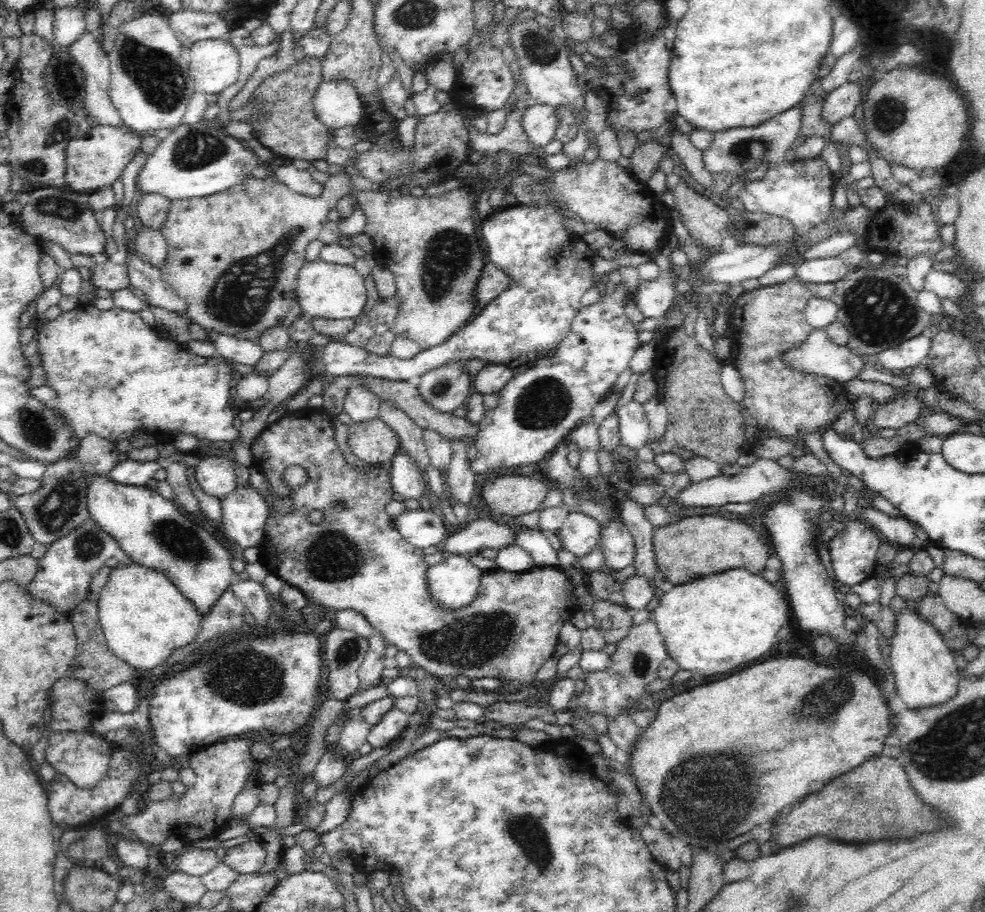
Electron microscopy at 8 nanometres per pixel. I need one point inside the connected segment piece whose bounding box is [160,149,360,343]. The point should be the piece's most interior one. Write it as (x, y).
(234, 257)

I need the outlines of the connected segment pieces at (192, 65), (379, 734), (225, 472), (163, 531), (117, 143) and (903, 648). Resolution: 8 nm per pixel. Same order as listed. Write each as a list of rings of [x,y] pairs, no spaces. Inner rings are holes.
[[[200,40],[189,49],[189,56],[189,71],[200,92],[218,94],[238,80],[238,51],[230,42]]]
[[[392,707],[374,726],[371,726],[367,741],[373,748],[388,746],[392,740],[400,736],[400,732],[406,727],[409,714]]]
[[[214,456],[204,458],[196,466],[195,478],[198,486],[210,496],[223,499],[237,487],[234,459]]]
[[[92,474],[86,479],[89,518],[114,538],[134,563],[165,574],[205,617],[236,577],[230,568],[230,552],[197,522],[188,520],[180,512],[181,507],[163,498],[156,489],[118,484],[109,479],[109,474]]]
[[[94,124],[90,130],[68,143],[64,187],[77,193],[93,193],[104,186],[112,186],[139,152],[141,140],[138,133],[132,133],[126,127]]]
[[[908,601],[908,606],[898,616],[896,631],[890,644],[892,672],[898,696],[911,711],[948,702],[956,694],[961,678],[954,663],[955,653],[950,651],[942,635],[916,609],[917,602]]]

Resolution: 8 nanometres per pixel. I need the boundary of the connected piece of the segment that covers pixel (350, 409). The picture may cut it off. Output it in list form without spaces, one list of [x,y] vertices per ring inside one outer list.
[[[364,385],[350,388],[343,403],[343,412],[350,415],[352,423],[364,423],[378,419],[380,408],[381,401]]]

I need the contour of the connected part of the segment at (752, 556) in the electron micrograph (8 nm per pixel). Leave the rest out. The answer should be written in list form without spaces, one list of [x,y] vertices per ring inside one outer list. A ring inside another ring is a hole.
[[[692,516],[680,518],[669,526],[654,531],[653,549],[658,574],[668,586],[686,584],[703,576],[731,568],[746,569],[761,574],[771,554],[760,534],[745,522],[730,520],[728,516]]]

